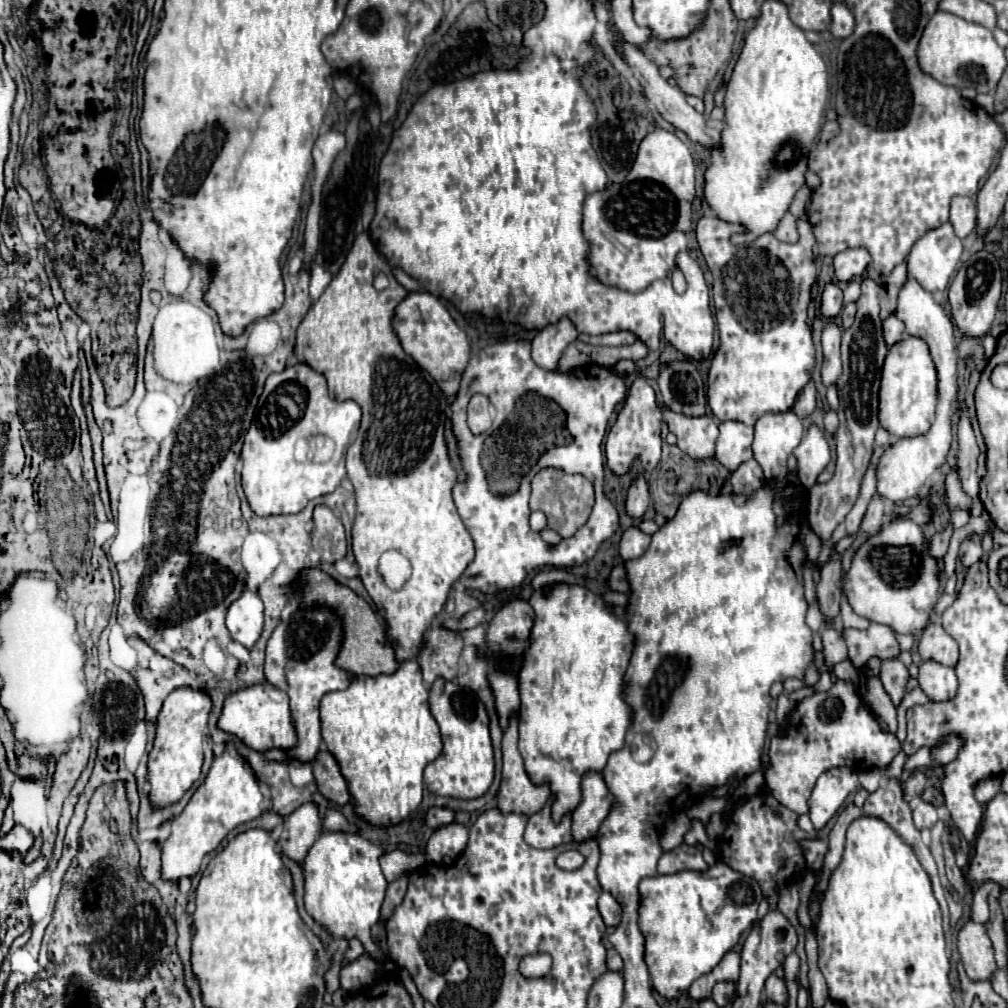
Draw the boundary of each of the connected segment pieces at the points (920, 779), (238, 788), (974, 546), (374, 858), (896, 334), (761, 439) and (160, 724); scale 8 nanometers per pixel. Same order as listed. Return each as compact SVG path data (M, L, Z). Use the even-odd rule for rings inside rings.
M914 772L906 780L902 780L900 784L904 790L904 800L910 802L914 796L920 796L922 790L926 788L926 776L922 772Z
M224 752L222 756L214 758L214 764L204 782L196 788L182 814L172 820L172 832L162 844L162 878L170 882L192 878L200 870L202 858L214 852L236 826L250 822L262 814L260 802L260 784L236 756Z
M964 540L962 546L960 546L960 552L958 552L958 558L962 562L962 566L972 566L974 562L978 562L982 558L984 551L980 542L972 542L972 540Z
M320 834L304 860L304 906L306 912L334 938L358 938L382 968L390 968L390 960L370 938L370 928L378 922L380 904L388 886L380 870L382 854L384 848L380 844L364 840L358 834Z
M894 314L888 316L884 320L884 340L888 346L896 344L898 340L902 340L902 334L904 334L904 322L900 322Z
M792 410L780 414L770 412L758 418L752 452L756 462L760 462L768 484L776 484L786 478L786 458L800 444L802 432L804 426Z
M176 688L166 696L156 720L154 746L148 754L148 782L150 782L148 798L154 810L176 804L184 796L184 792L198 780L204 760L202 744L208 740L206 722L210 710L212 702L202 690Z

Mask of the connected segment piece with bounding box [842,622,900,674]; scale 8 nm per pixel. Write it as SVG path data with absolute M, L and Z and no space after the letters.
M872 622L866 630L848 630L842 628L842 638L848 646L848 660L854 668L864 674L868 660L880 658L888 660L898 656L900 646L892 634L892 630L884 624Z

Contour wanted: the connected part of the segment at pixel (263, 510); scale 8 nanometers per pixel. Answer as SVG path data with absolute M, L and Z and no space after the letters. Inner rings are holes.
M308 364L290 366L278 374L272 374L266 380L264 392L258 400L254 420L246 432L244 446L242 446L242 488L246 500L254 514L258 516L272 516L272 514L296 514L300 512L310 500L334 492L342 478L346 478L344 456L346 448L350 446L354 434L360 428L360 406L352 400L338 402L328 396L326 378L314 372ZM302 396L296 404L292 398Z

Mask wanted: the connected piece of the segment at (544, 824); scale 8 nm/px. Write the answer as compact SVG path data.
M546 802L540 812L528 818L524 840L534 848L554 848L572 840L570 814L566 814L558 824L554 824L550 818L550 804L552 802Z

